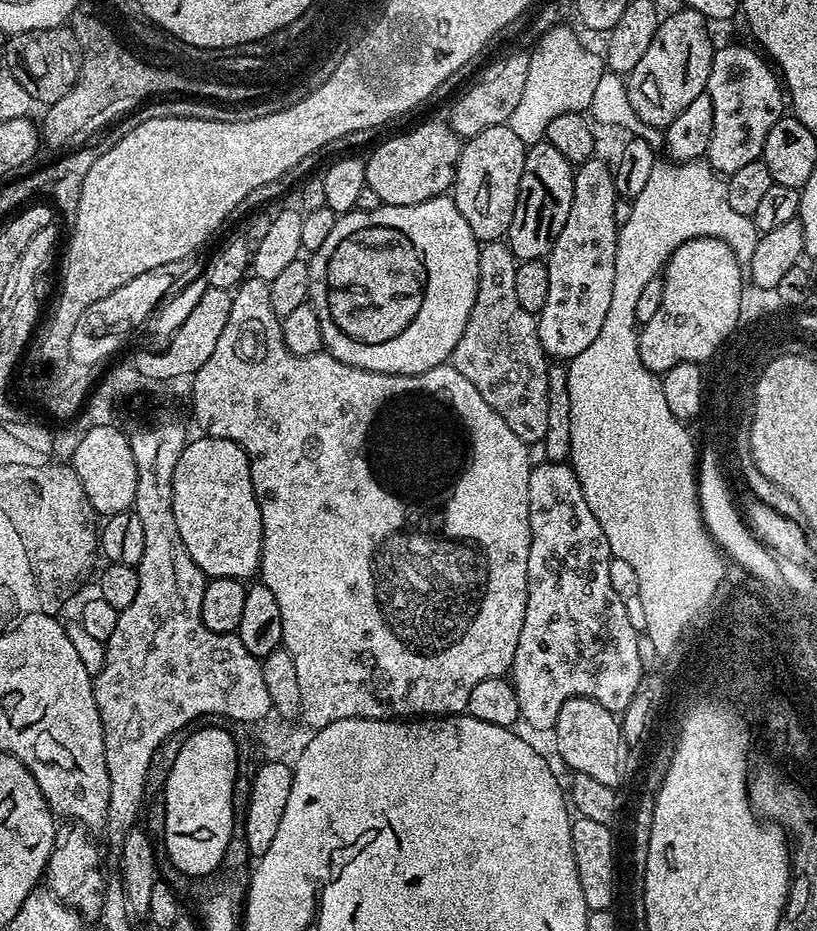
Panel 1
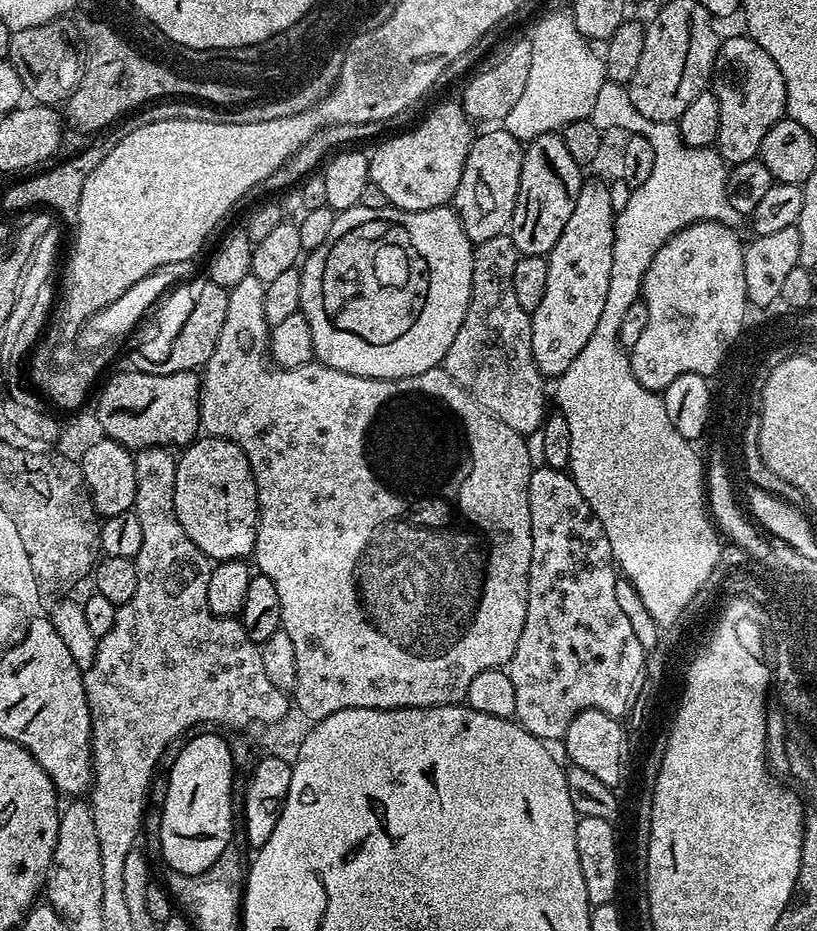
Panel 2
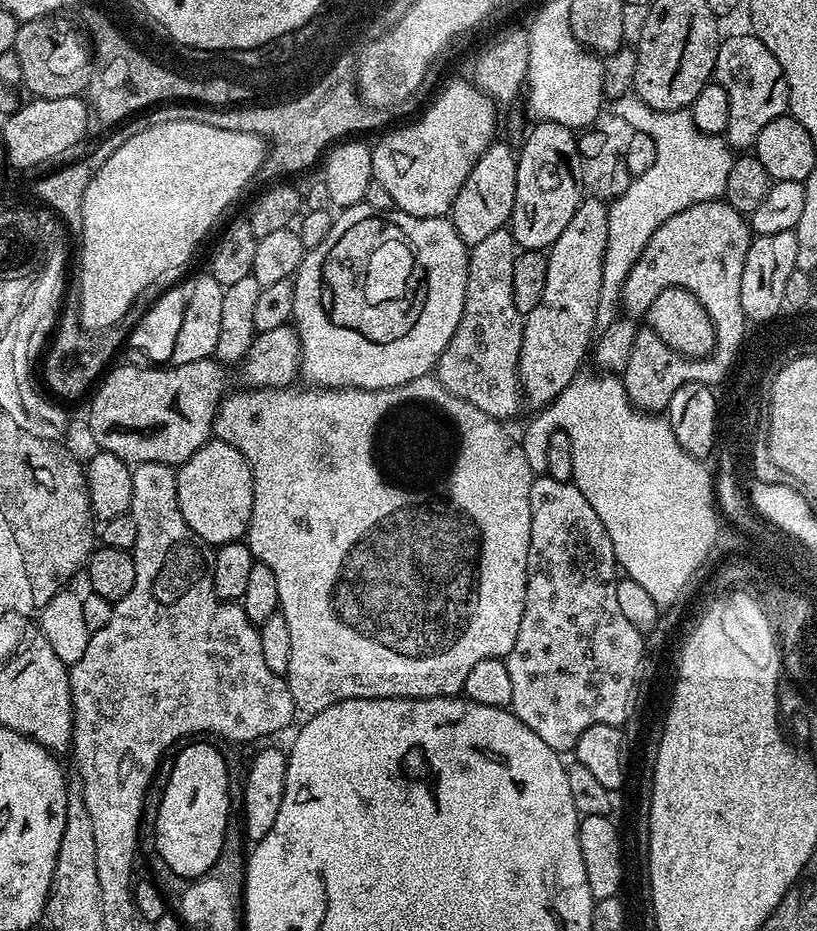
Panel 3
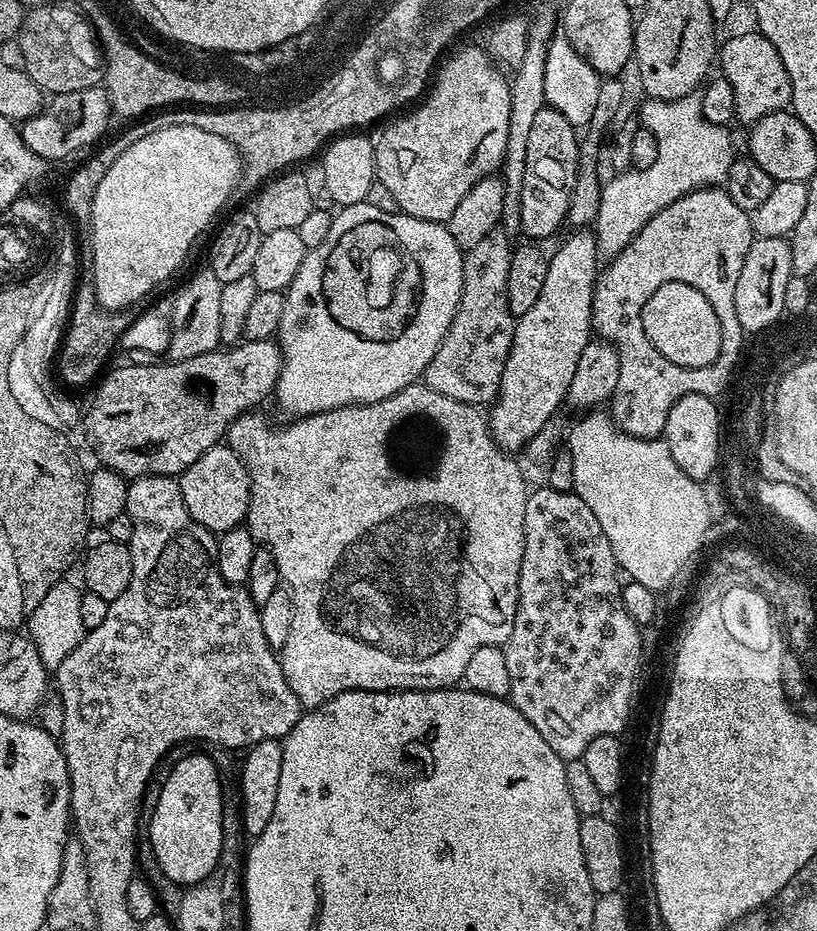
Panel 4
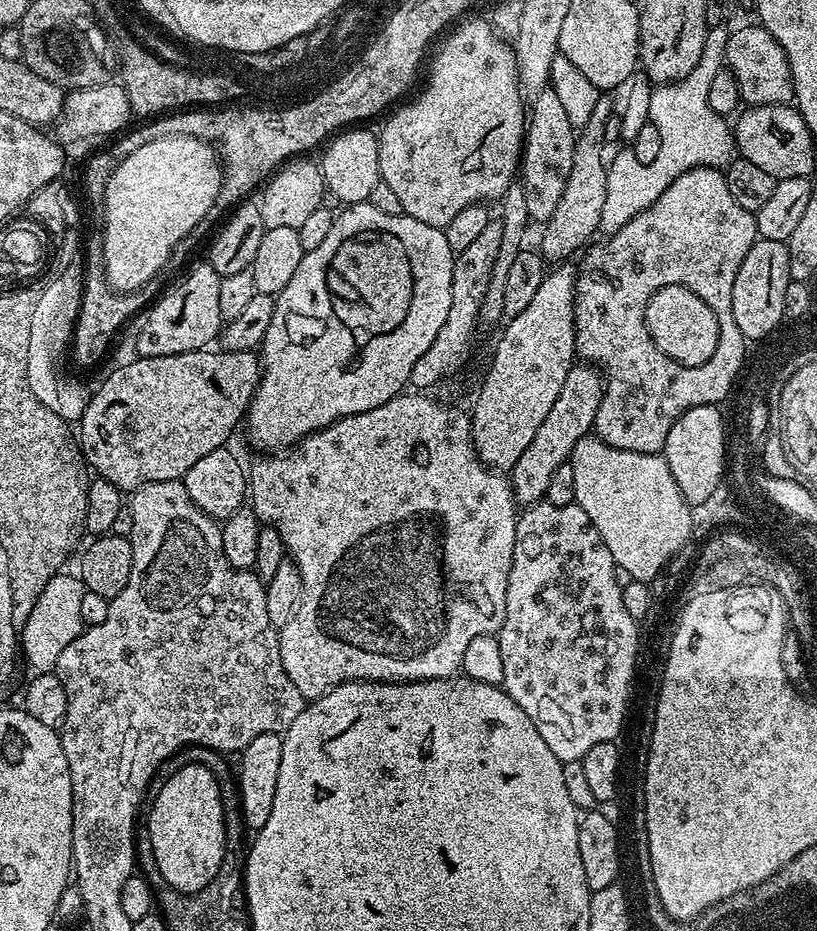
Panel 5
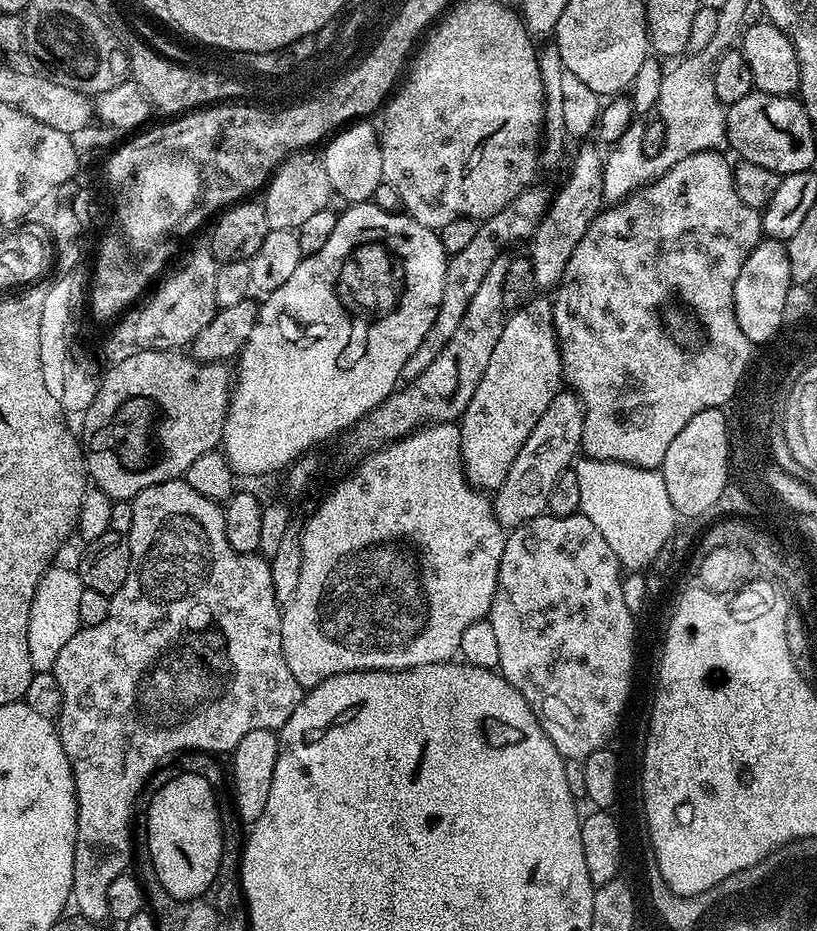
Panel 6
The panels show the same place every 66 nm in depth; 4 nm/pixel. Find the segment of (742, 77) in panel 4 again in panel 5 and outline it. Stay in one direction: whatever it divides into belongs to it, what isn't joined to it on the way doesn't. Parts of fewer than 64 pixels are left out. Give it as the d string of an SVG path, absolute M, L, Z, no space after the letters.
M753 22L741 28L733 27L728 33L724 59L738 82L740 99L745 105L793 103L796 91L792 85L790 62L774 34L767 32L763 24Z

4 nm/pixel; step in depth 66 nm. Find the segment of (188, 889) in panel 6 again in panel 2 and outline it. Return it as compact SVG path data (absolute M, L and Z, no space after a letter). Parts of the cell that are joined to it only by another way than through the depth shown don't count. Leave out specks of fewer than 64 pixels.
M212 730L201 732L204 732L201 736L183 741L184 749L177 754L172 768L167 769L168 783L162 797L164 809L160 812L160 852L165 862L172 867L171 871L181 876L197 876L214 866L234 835L231 804L232 751L228 749L227 739L223 735L215 736Z

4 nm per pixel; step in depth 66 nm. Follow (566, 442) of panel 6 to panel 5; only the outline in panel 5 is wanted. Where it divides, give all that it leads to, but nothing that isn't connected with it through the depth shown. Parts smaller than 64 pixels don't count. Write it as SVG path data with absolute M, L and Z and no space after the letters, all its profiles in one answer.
M587 362L573 363L566 381L562 384L562 391L558 394L557 401L546 414L545 421L538 426L533 441L526 446L526 450L512 467L510 483L519 505L531 506L541 503L547 497L554 470L558 470L558 466L567 463L572 457L573 448L577 442L591 433L603 392L603 375L595 365Z

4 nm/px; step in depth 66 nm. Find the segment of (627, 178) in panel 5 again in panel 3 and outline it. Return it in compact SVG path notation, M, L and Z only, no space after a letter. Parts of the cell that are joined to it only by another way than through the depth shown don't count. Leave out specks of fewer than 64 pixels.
M634 94L619 96L611 101L611 107L614 115L621 116L629 124L629 129L645 132L654 138L654 146L658 146L658 158L654 158L654 166L650 166L646 174L632 178L626 192L608 204L602 290L596 315L597 321L604 326L617 318L620 291L624 289L634 262L638 262L654 230L658 230L666 218L686 210L691 204L721 199L734 159L733 149L729 148L727 139L698 130L698 126L694 126L691 111L659 112L646 106L646 102Z

